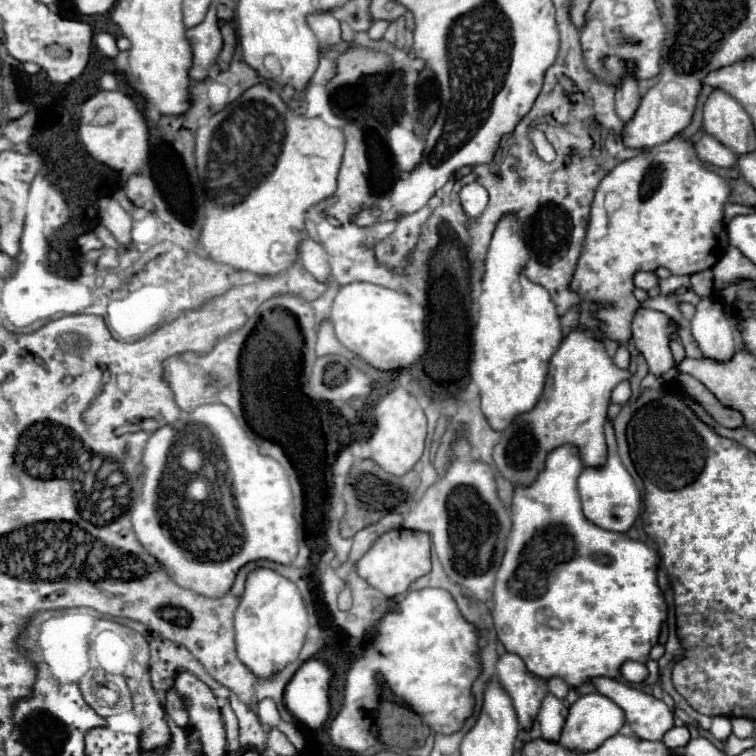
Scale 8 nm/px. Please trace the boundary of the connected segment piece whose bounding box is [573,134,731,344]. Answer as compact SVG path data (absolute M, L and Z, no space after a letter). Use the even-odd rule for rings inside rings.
M681 134L665 144L643 150L631 160L621 162L601 180L591 204L587 240L575 270L573 288L581 292L581 300L611 304L607 308L601 308L597 314L597 318L603 322L601 328L607 338L617 340L619 344L627 344L627 340L631 338L631 320L639 308L639 302L633 296L633 272L655 272L659 266L665 266L673 274L691 276L715 266L715 262L725 254L729 246L727 230L723 224L723 208L729 200L729 194L731 186L727 184L727 180L707 170L705 164L697 158L693 142L683 138Z

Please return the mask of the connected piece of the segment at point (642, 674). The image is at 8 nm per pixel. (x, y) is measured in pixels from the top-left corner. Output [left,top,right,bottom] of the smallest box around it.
[621,660,647,684]

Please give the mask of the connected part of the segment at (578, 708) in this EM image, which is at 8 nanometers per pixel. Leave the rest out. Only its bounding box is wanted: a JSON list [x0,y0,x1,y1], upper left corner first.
[559,694,625,752]

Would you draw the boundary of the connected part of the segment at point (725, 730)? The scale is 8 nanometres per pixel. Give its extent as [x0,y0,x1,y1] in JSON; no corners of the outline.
[711,716,731,740]

